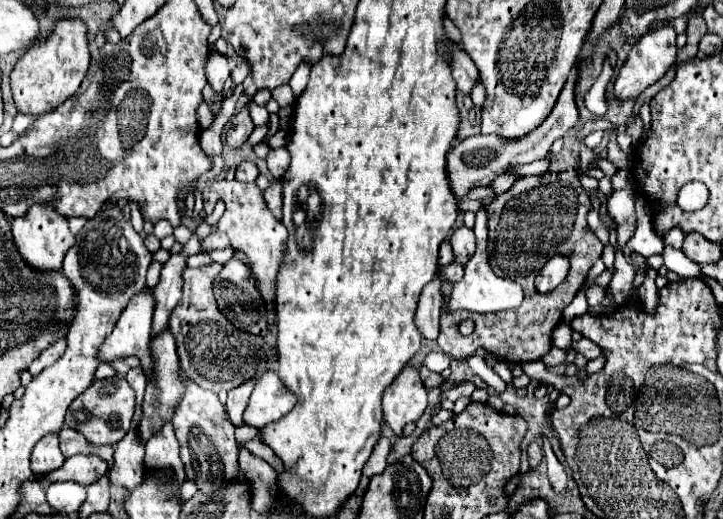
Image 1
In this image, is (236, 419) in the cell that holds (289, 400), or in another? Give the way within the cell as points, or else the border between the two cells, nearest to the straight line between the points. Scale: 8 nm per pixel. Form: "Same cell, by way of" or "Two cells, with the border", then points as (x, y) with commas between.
Two cells, with the border (245, 425), (245, 421), (243, 420), (243, 414), (244, 411), (247, 409), (256, 379)

